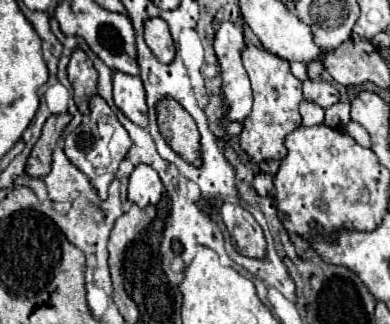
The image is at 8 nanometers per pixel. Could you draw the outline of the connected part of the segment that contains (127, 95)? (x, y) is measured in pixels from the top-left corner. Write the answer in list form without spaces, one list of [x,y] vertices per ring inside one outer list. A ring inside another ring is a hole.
[[[114,71],[114,103],[116,107],[136,125],[148,127],[146,117],[146,93],[138,75],[122,75],[122,71]]]

